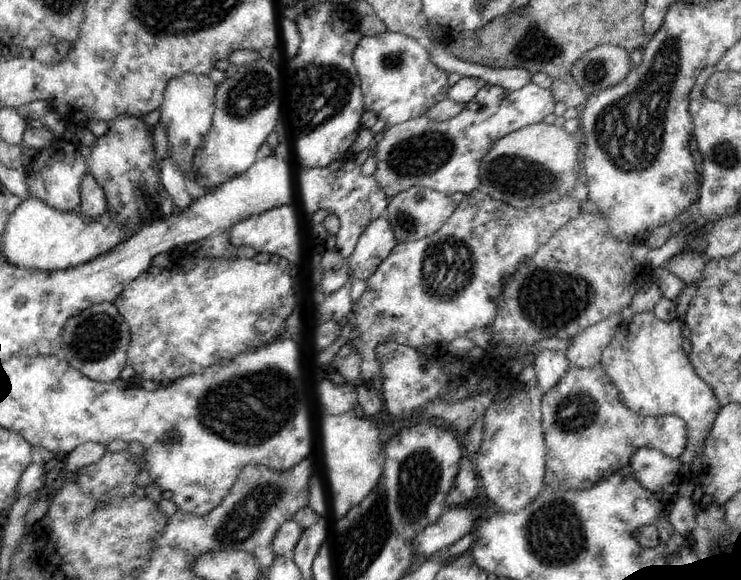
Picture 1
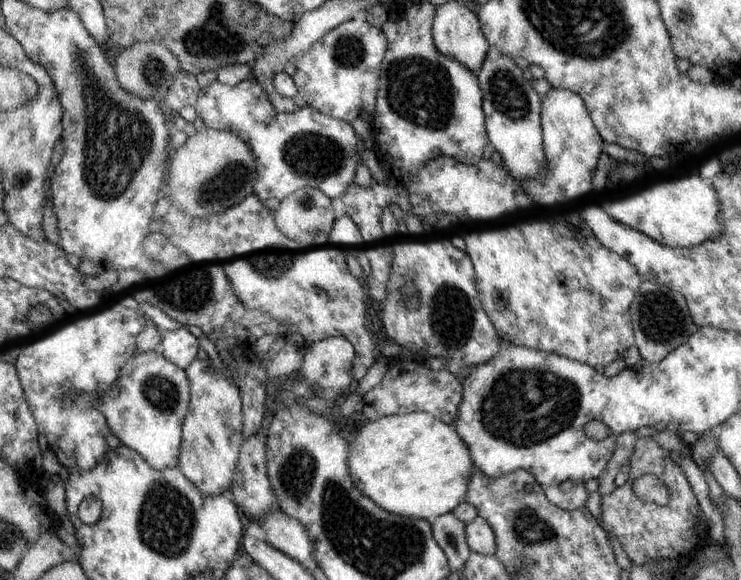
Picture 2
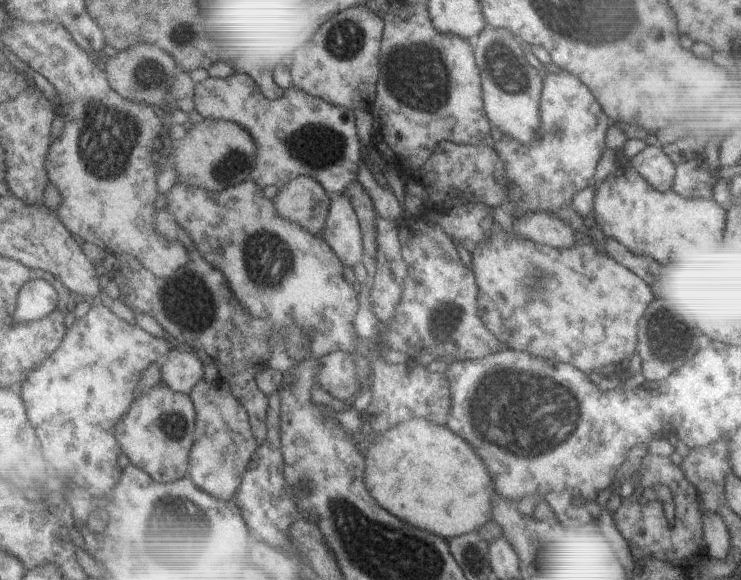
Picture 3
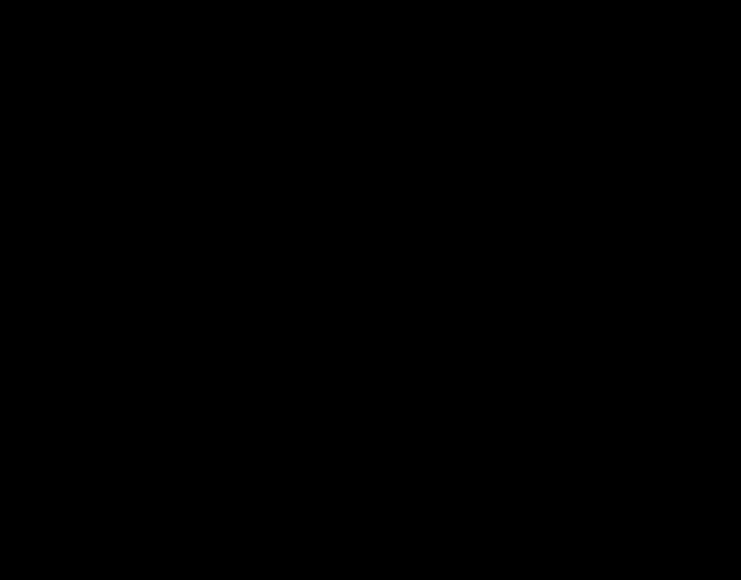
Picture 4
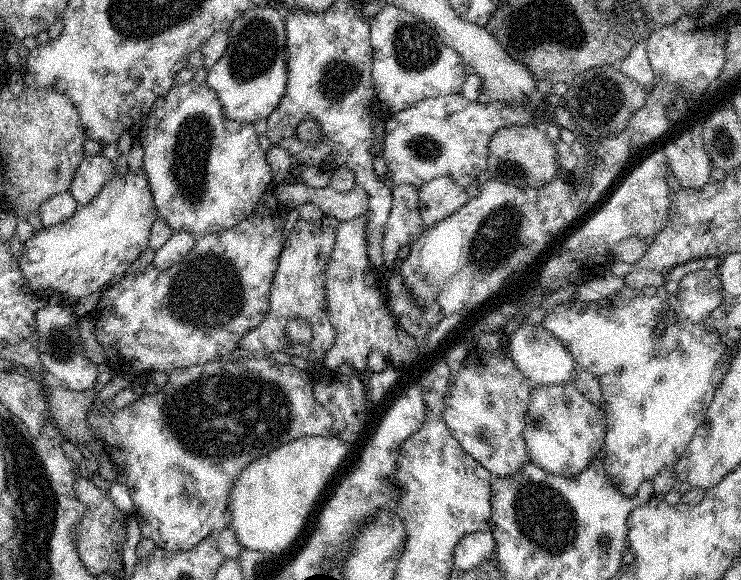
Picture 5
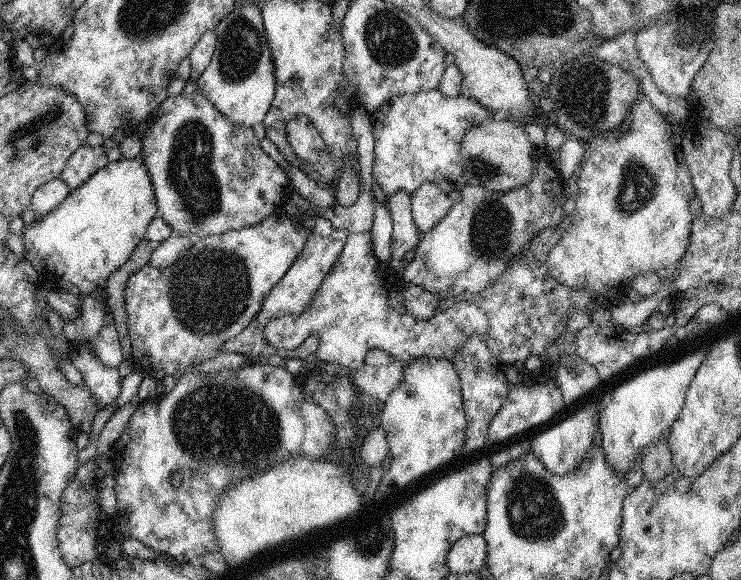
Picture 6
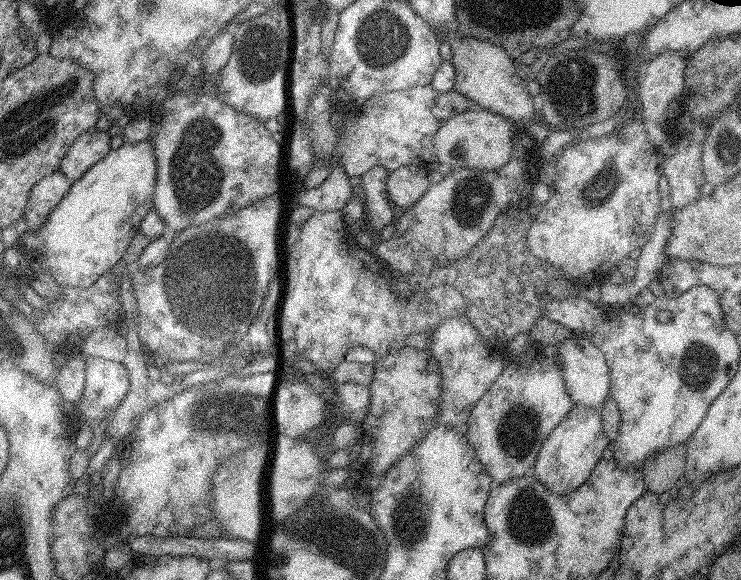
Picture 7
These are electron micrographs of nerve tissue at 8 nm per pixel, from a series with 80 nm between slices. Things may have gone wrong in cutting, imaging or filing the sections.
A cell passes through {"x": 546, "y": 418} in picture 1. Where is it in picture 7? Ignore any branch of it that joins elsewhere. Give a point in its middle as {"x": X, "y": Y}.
{"x": 566, "y": 459}

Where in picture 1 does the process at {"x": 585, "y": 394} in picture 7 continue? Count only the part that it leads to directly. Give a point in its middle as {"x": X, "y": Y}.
{"x": 550, "y": 365}

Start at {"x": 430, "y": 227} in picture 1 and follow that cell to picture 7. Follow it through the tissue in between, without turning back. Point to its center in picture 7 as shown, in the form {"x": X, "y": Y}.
{"x": 407, "y": 183}

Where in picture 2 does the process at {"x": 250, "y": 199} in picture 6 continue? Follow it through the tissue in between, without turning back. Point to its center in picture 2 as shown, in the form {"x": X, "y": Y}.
{"x": 571, "y": 148}

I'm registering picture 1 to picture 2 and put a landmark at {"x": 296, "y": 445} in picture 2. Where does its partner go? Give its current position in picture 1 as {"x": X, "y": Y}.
{"x": 421, "y": 449}

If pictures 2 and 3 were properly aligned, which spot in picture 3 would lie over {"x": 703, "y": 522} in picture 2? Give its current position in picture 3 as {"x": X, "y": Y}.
{"x": 706, "y": 531}

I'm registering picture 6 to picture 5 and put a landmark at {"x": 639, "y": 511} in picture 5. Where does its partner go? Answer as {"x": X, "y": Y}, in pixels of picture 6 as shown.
{"x": 633, "y": 504}

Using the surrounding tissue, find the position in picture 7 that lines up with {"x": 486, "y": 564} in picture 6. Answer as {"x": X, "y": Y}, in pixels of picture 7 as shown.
{"x": 483, "y": 578}

